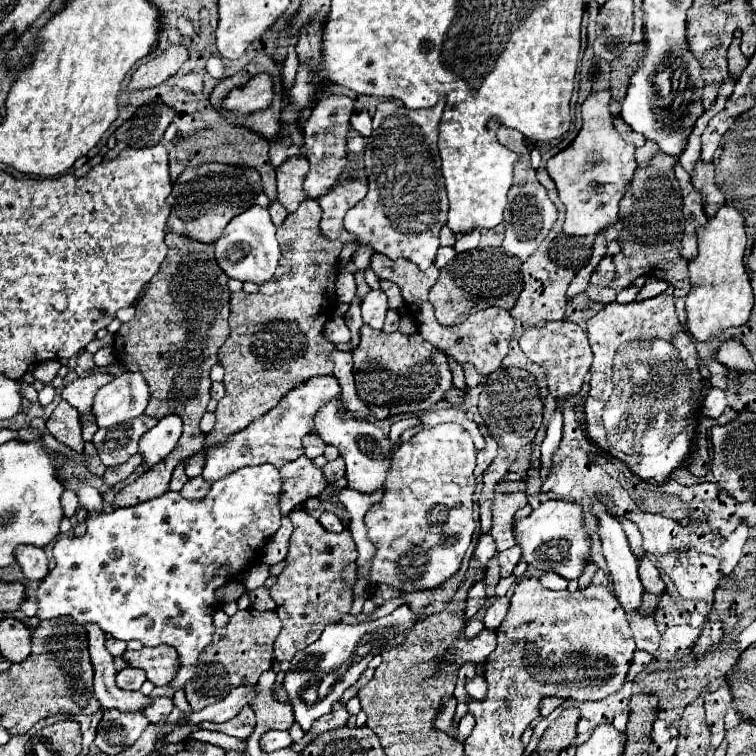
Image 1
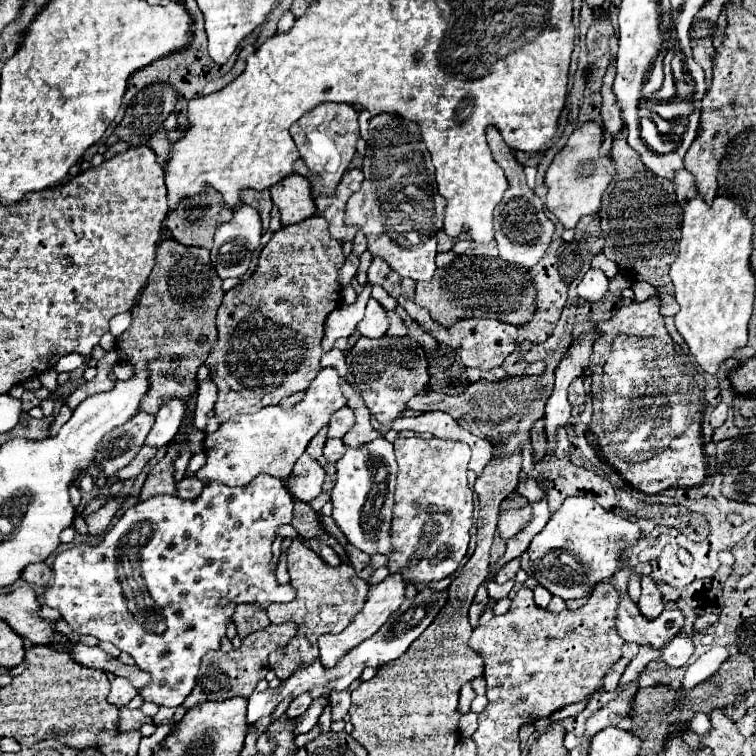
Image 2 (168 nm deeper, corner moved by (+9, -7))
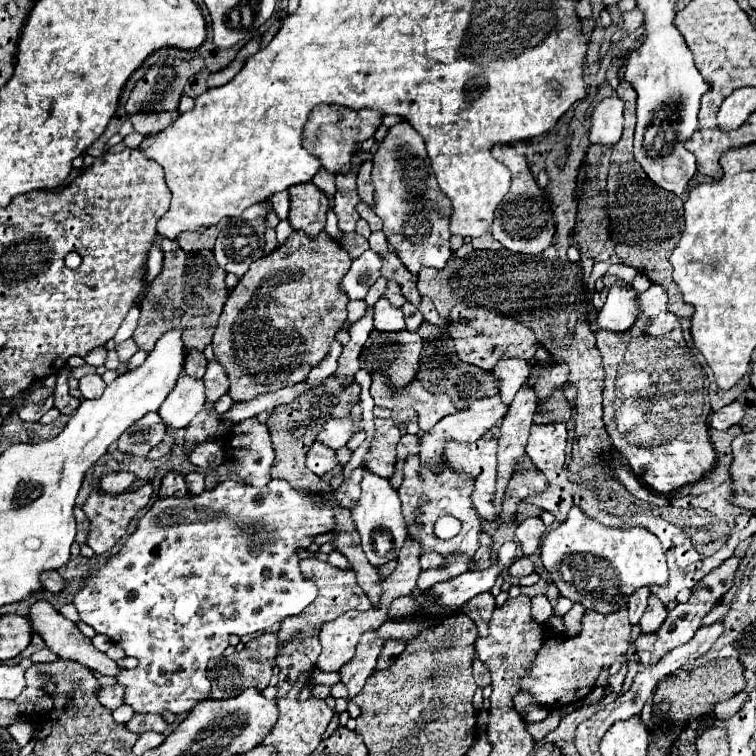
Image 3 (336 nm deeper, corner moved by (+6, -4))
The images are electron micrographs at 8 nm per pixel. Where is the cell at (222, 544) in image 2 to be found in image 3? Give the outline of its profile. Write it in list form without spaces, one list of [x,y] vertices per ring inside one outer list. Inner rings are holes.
[[[362,461],[348,479],[344,479],[336,489],[332,489],[332,493],[320,495],[320,493],[306,493],[302,489],[290,487],[286,481],[270,481],[266,487],[258,489],[258,487],[250,487],[246,483],[238,483],[238,481],[224,481],[218,483],[212,491],[204,491],[202,495],[186,495],[186,497],[168,497],[168,499],[158,499],[142,517],[138,523],[138,529],[128,537],[124,549],[114,555],[104,567],[100,567],[94,575],[90,575],[86,581],[86,587],[80,589],[72,603],[76,607],[76,611],[80,613],[80,619],[90,625],[96,633],[102,633],[106,637],[110,637],[112,643],[116,643],[118,647],[122,647],[126,651],[126,655],[138,659],[138,667],[136,669],[128,669],[124,673],[120,673],[120,677],[116,677],[116,683],[122,685],[126,689],[124,693],[124,703],[130,705],[134,709],[134,713],[158,713],[164,715],[166,711],[180,715],[180,713],[188,713],[192,711],[192,707],[198,701],[210,699],[210,681],[206,679],[206,663],[212,657],[220,657],[224,653],[224,649],[228,647],[228,637],[230,635],[250,635],[256,631],[264,631],[268,627],[272,627],[274,623],[284,621],[286,617],[298,615],[302,613],[310,601],[314,601],[318,597],[318,587],[316,583],[304,579],[298,563],[298,549],[308,549],[314,543],[314,537],[330,533],[336,527],[336,517],[334,517],[334,507],[340,509],[348,509],[352,511],[358,505],[360,499],[360,481],[364,477],[364,473],[368,471],[366,461]]]

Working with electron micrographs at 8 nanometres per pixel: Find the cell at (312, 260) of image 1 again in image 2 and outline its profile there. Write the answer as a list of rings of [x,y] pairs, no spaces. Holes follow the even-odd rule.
[[[313,214],[311,218],[277,230],[261,250],[253,276],[225,294],[223,304],[217,310],[219,342],[205,362],[211,372],[211,380],[219,388],[219,398],[213,408],[219,424],[243,414],[259,412],[265,406],[279,404],[283,398],[307,388],[307,384],[321,372],[319,358],[323,354],[323,326],[329,312],[335,310],[341,300],[337,272],[343,264],[345,256],[341,254],[341,242],[333,240],[327,232],[327,222]]]

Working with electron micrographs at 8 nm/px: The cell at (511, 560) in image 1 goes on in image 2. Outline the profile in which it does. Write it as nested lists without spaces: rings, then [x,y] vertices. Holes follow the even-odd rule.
[[[513,558],[513,560],[509,560],[507,564],[503,564],[499,568],[499,572],[495,574],[495,582],[505,584],[507,580],[511,580],[517,574],[517,570],[519,570],[519,558]]]

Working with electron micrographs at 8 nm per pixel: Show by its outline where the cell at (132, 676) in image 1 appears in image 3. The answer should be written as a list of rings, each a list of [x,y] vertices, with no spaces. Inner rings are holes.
[[[100,685],[96,689],[96,695],[98,695],[98,701],[106,707],[106,709],[116,709],[122,705],[122,685]]]

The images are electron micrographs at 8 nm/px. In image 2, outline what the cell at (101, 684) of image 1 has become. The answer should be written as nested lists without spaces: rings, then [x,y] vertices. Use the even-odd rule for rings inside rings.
[[[127,706],[119,708],[119,720],[117,720],[117,728],[119,730],[139,730],[143,724],[153,722],[151,716],[145,716],[141,710],[133,710]]]

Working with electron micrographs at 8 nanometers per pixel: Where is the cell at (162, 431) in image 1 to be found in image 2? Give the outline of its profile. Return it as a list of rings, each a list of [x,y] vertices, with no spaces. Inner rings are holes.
[[[171,400],[167,402],[155,416],[155,424],[151,428],[151,432],[147,434],[145,444],[159,450],[163,446],[167,446],[175,434],[179,432],[179,424],[183,420],[183,412],[185,412],[185,404],[181,400]]]

